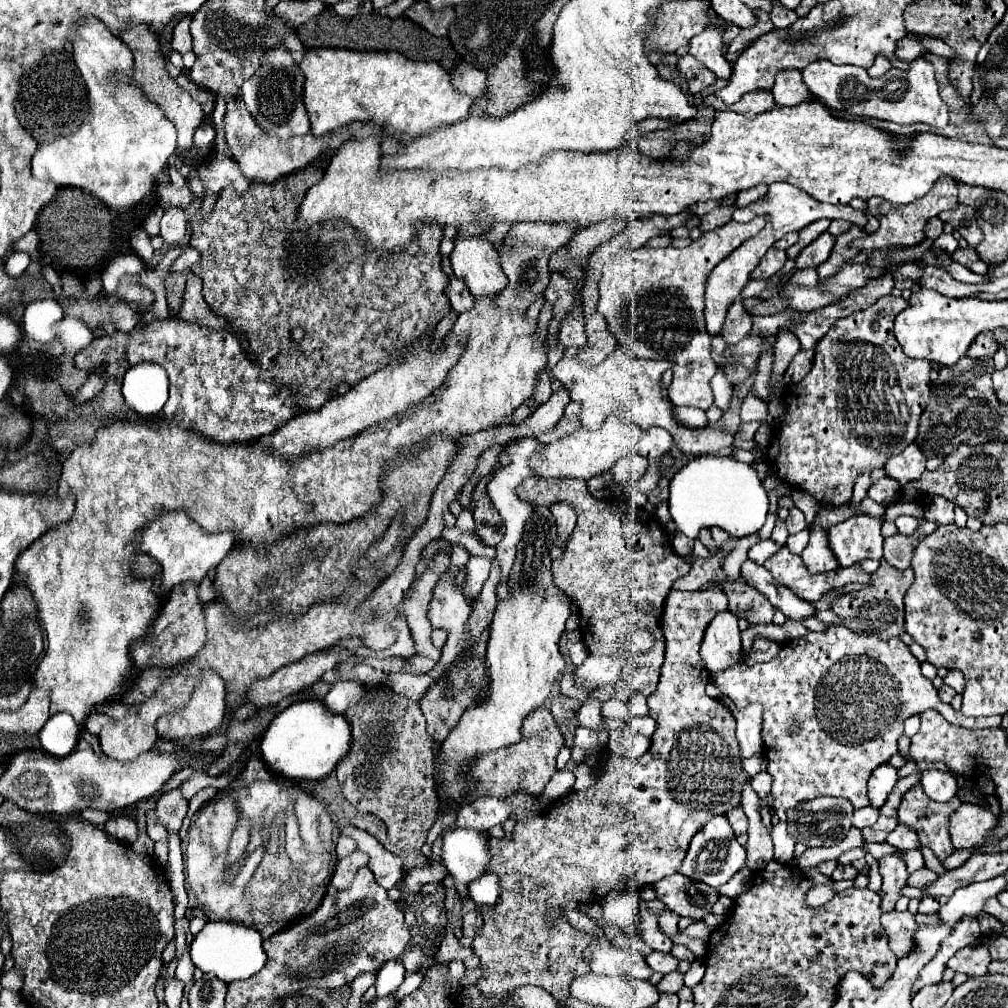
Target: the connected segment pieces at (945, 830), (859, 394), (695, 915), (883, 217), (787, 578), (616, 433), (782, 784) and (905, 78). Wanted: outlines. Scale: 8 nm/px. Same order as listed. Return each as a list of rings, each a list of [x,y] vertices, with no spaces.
[[[911,787],[899,805],[899,823],[915,827],[921,845],[931,847],[943,861],[955,851],[949,837],[949,817],[959,807],[961,799],[959,803],[935,803],[921,787]]]
[[[885,295],[867,309],[837,319],[833,331],[837,337],[823,337],[815,345],[811,371],[783,393],[785,415],[775,429],[769,445],[769,457],[781,479],[811,493],[821,505],[845,505],[853,495],[855,477],[861,471],[885,467],[887,459],[905,451],[919,435],[919,419],[931,393],[931,363],[905,355],[893,333],[893,319],[907,307],[903,297]]]
[[[681,873],[669,875],[657,883],[653,883],[653,889],[657,891],[657,897],[677,915],[691,917],[691,919],[703,919],[713,903],[719,899],[717,889],[697,883],[693,879],[687,879]]]
[[[941,177],[925,197],[921,197],[921,199],[909,203],[909,205],[901,205],[901,207],[893,207],[891,203],[887,203],[881,197],[873,197],[867,203],[869,203],[869,211],[879,221],[879,229],[869,233],[865,239],[861,239],[861,251],[863,249],[873,251],[873,249],[881,249],[881,247],[887,247],[887,245],[889,247],[911,247],[911,245],[917,245],[925,239],[923,227],[931,217],[939,215],[945,209],[957,207],[957,181],[949,179],[949,177]]]
[[[781,547],[773,557],[765,561],[765,567],[771,571],[771,575],[789,587],[799,599],[805,601],[817,601],[825,591],[833,591],[839,587],[845,587],[847,583],[867,583],[869,575],[863,573],[857,567],[837,569],[829,575],[809,575],[803,559],[799,555],[793,555],[787,547]]]
[[[564,411],[563,418],[558,422],[556,428],[561,428],[567,435],[556,441],[557,443],[553,442],[551,445],[543,447],[543,451],[529,461],[529,467],[535,477],[543,477],[543,479],[573,477],[573,479],[587,481],[599,473],[609,471],[621,457],[627,457],[629,453],[637,453],[637,455],[647,457],[649,463],[645,475],[637,482],[637,487],[643,493],[648,494],[654,490],[659,481],[659,457],[665,451],[669,451],[673,445],[673,437],[669,435],[669,431],[665,431],[661,427],[649,427],[645,431],[635,423],[633,423],[633,427],[629,427],[629,421],[625,417],[621,417],[617,411],[611,413],[607,419],[597,419],[597,423],[581,423],[579,415],[565,417]]]
[[[827,625],[827,629],[821,633],[809,631],[803,637],[785,641],[779,655],[771,661],[757,663],[753,667],[737,663],[723,671],[711,673],[711,681],[723,695],[731,697],[737,707],[749,703],[763,705],[761,735],[765,741],[765,755],[769,759],[769,773],[773,775],[773,809],[779,817],[779,825],[773,825],[771,837],[775,845],[775,859],[779,863],[787,863],[795,847],[795,841],[785,831],[785,811],[789,807],[795,807],[799,801],[815,799],[821,795],[851,799],[855,809],[869,805],[867,779],[877,765],[887,763],[891,755],[897,753],[897,741],[901,737],[901,725],[905,719],[925,709],[937,709],[953,725],[969,729],[987,729],[1001,725],[1001,715],[969,719],[963,713],[955,711],[951,705],[943,703],[933,683],[923,677],[921,663],[913,657],[913,653],[901,639],[883,641],[877,637],[859,635],[843,625]]]
[[[825,59],[811,63],[801,73],[809,91],[817,95],[833,111],[843,109],[855,117],[893,119],[897,123],[929,123],[935,129],[945,129],[949,125],[949,111],[939,97],[935,71],[931,63],[917,63],[917,65],[913,63],[913,69],[897,71],[899,75],[895,79],[897,83],[885,83],[885,85],[879,85],[879,79],[873,79],[863,67],[833,65]]]

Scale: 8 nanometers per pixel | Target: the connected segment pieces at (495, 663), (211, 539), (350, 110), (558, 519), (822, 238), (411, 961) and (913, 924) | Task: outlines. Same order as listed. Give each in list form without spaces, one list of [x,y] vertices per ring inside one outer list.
[[[529,585],[527,587],[509,587],[507,597],[501,599],[497,603],[497,611],[491,623],[491,635],[489,635],[489,643],[487,643],[487,675],[491,679],[489,683],[489,699],[485,699],[485,703],[479,703],[477,707],[471,707],[463,713],[459,725],[449,733],[449,737],[445,739],[439,755],[437,755],[437,785],[439,785],[439,795],[441,797],[449,797],[449,799],[459,799],[461,795],[461,771],[465,771],[465,759],[473,759],[475,755],[479,755],[481,751],[495,751],[499,747],[507,747],[513,745],[521,739],[521,723],[523,719],[537,707],[541,707],[545,703],[545,699],[549,697],[553,685],[561,679],[563,671],[565,671],[565,659],[559,653],[559,637],[565,629],[565,621],[571,615],[569,603],[561,597],[553,597],[551,593],[539,593],[533,591]]]
[[[169,511],[147,523],[145,529],[141,529],[135,551],[145,553],[157,561],[161,571],[153,577],[153,593],[161,599],[167,599],[175,585],[183,585],[187,581],[199,585],[201,579],[223,561],[235,541],[237,537],[233,531],[207,533],[185,511]]]
[[[321,47],[309,49],[299,67],[305,73],[303,101],[311,119],[313,135],[331,133],[353,121],[375,121],[381,127],[393,127],[409,137],[421,137],[429,131],[463,121],[473,105],[469,95],[463,95],[453,87],[451,75],[441,65],[431,61],[411,61],[397,51],[351,51]]]
[[[555,503],[555,505],[551,505],[551,513],[553,513],[555,523],[557,523],[557,535],[563,541],[561,547],[565,547],[567,541],[571,539],[571,535],[573,535],[577,517],[575,517],[573,509],[569,507],[569,503]]]
[[[829,231],[821,233],[811,245],[807,245],[807,247],[799,253],[799,257],[795,259],[797,269],[817,267],[817,265],[821,265],[821,263],[827,261],[827,257],[831,255],[833,245],[835,245],[835,237],[833,237]]]
[[[407,949],[407,951],[405,951],[405,955],[403,955],[401,961],[403,961],[407,973],[417,971],[417,963],[421,963],[421,957],[419,957],[419,955],[421,955],[419,949]]]
[[[889,911],[881,915],[881,925],[889,935],[889,945],[897,957],[905,955],[915,945],[914,933],[918,927],[915,915],[909,911]]]

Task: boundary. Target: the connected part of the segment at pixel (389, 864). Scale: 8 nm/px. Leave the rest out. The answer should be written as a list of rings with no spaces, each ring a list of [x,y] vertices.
[[[345,827],[341,829],[343,835],[349,835],[357,841],[359,851],[369,855],[371,861],[371,871],[375,875],[375,881],[383,887],[383,889],[393,889],[397,885],[397,881],[403,877],[403,859],[389,853],[373,835],[369,835],[367,831],[361,831],[357,827]]]

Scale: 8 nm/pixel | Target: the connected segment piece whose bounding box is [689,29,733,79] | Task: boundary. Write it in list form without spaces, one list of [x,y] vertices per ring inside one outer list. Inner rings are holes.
[[[705,29],[689,41],[689,53],[699,59],[707,69],[711,69],[719,79],[731,77],[731,65],[725,61],[721,29]]]

